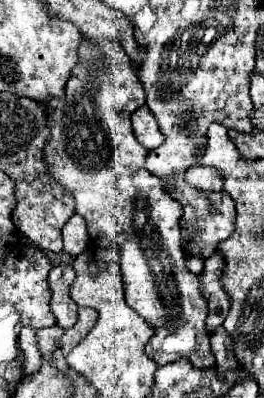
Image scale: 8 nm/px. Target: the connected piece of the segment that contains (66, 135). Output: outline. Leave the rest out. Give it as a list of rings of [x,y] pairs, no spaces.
[[[84,38],[78,54],[80,62],[66,84],[64,100],[52,100],[48,106],[50,140],[44,146],[44,158],[50,166],[50,174],[72,192],[76,200],[76,212],[86,220],[88,234],[95,246],[119,248],[126,302],[154,326],[154,336],[146,344],[146,356],[158,366],[188,358],[198,370],[214,370],[214,354],[210,350],[210,338],[204,326],[208,308],[198,290],[196,274],[184,268],[184,252],[180,246],[182,206],[164,192],[164,182],[144,168],[148,150],[136,140],[130,124],[130,110],[142,106],[146,100],[144,88],[136,78],[130,58],[120,42],[96,44]]]

